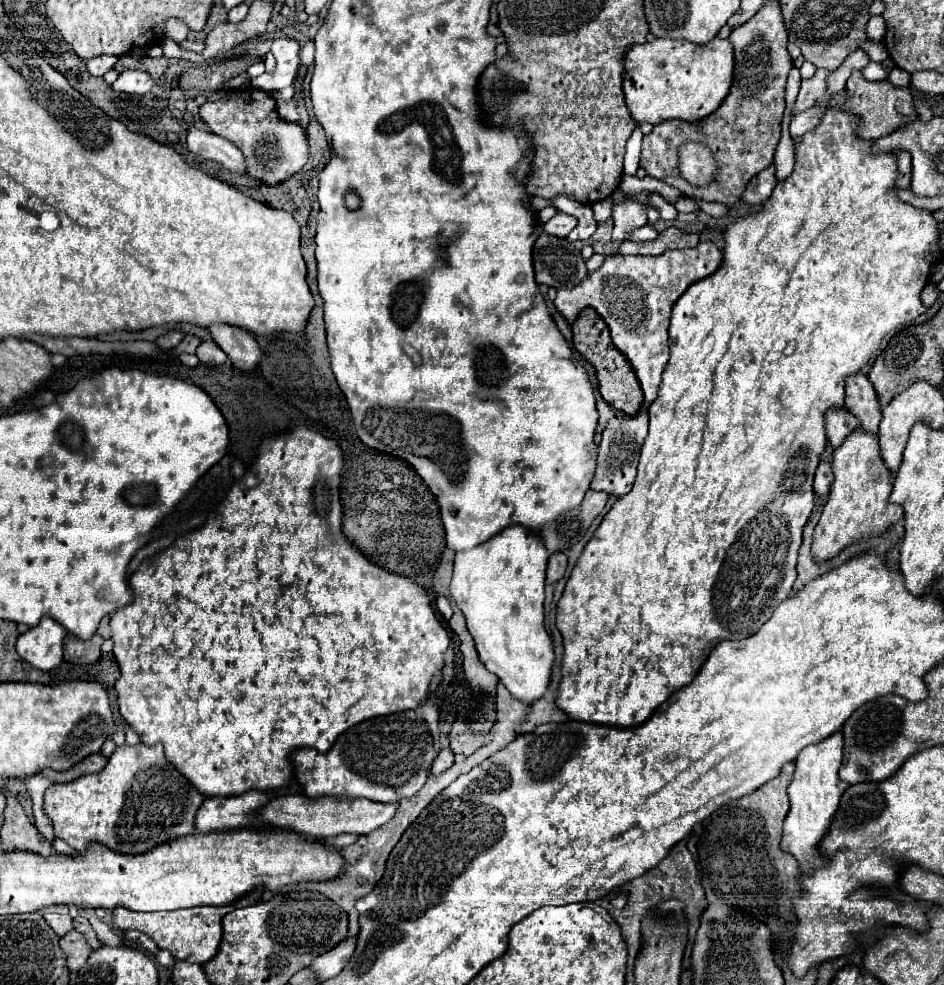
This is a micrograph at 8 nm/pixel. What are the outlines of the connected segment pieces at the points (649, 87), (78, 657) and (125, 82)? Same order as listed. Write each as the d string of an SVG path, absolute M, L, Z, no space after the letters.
M657 38L653 42L637 44L633 46L625 56L625 72L623 72L623 92L627 108L635 122L651 122L661 124L665 120L687 120L697 122L705 116L709 116L713 110L717 110L723 102L723 98L729 94L733 86L733 46L729 40L713 38L711 42L699 46L689 40L669 40L669 38Z
M67 634L65 650L63 650L65 660L75 662L75 664L97 662L99 656L101 656L101 644L103 644L103 638L99 634L95 634L89 640L81 640L81 638L75 638L75 636Z
M125 70L119 74L119 78L113 82L115 92L125 92L125 94L147 94L153 88L153 78L151 74L143 70Z

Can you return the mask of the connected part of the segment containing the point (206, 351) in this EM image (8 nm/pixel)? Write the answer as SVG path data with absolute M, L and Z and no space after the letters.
M201 342L201 346L197 348L197 358L207 366L221 366L227 362L227 354L215 342Z

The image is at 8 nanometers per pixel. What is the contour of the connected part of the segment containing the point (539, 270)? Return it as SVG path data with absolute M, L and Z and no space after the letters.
M543 230L533 244L533 266L535 280L555 288L575 286L587 276L581 252L565 238L545 234Z

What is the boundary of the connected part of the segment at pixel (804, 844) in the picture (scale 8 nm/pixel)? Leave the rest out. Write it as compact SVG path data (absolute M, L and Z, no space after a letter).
M835 732L831 738L823 740L821 744L803 748L795 760L795 778L787 788L791 810L783 824L781 850L785 850L797 860L801 874L811 874L819 868L829 866L831 862L831 858L821 850L821 840L829 832L835 812L839 810L843 792L849 788L849 784L843 782L837 774L841 760L843 760L843 734L841 732Z

